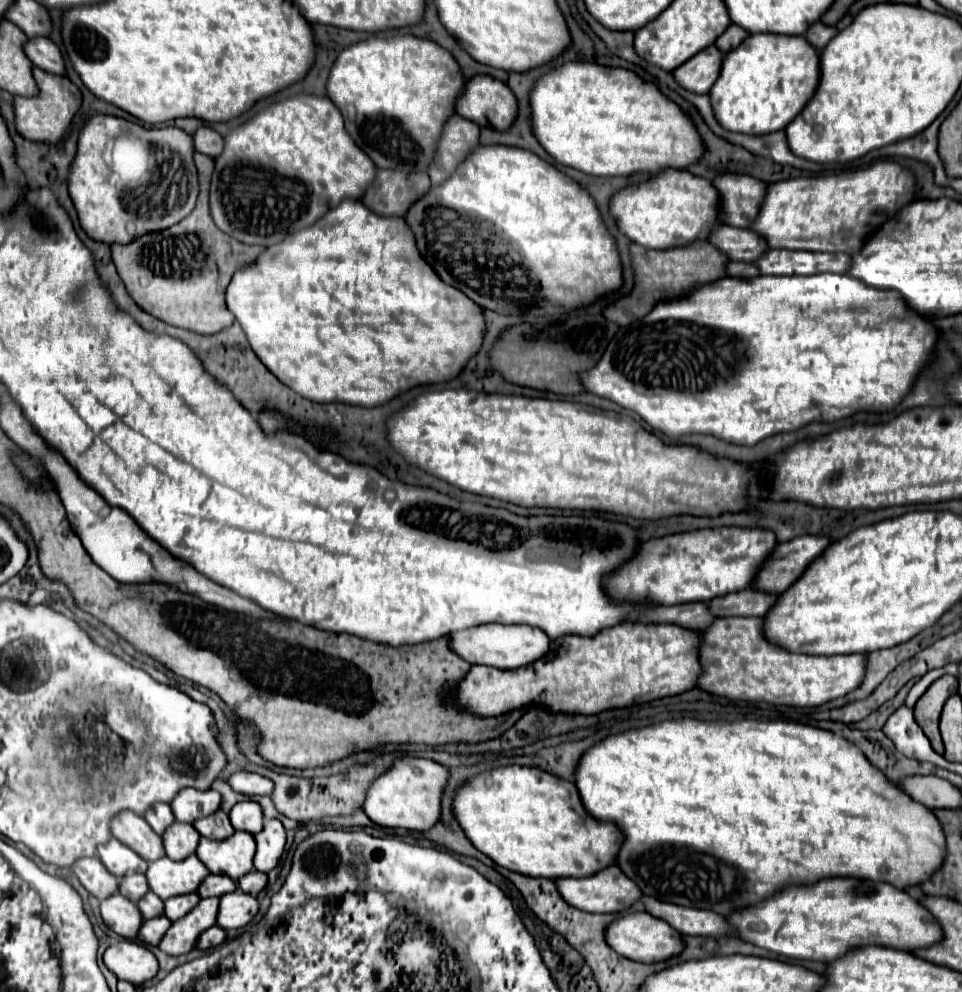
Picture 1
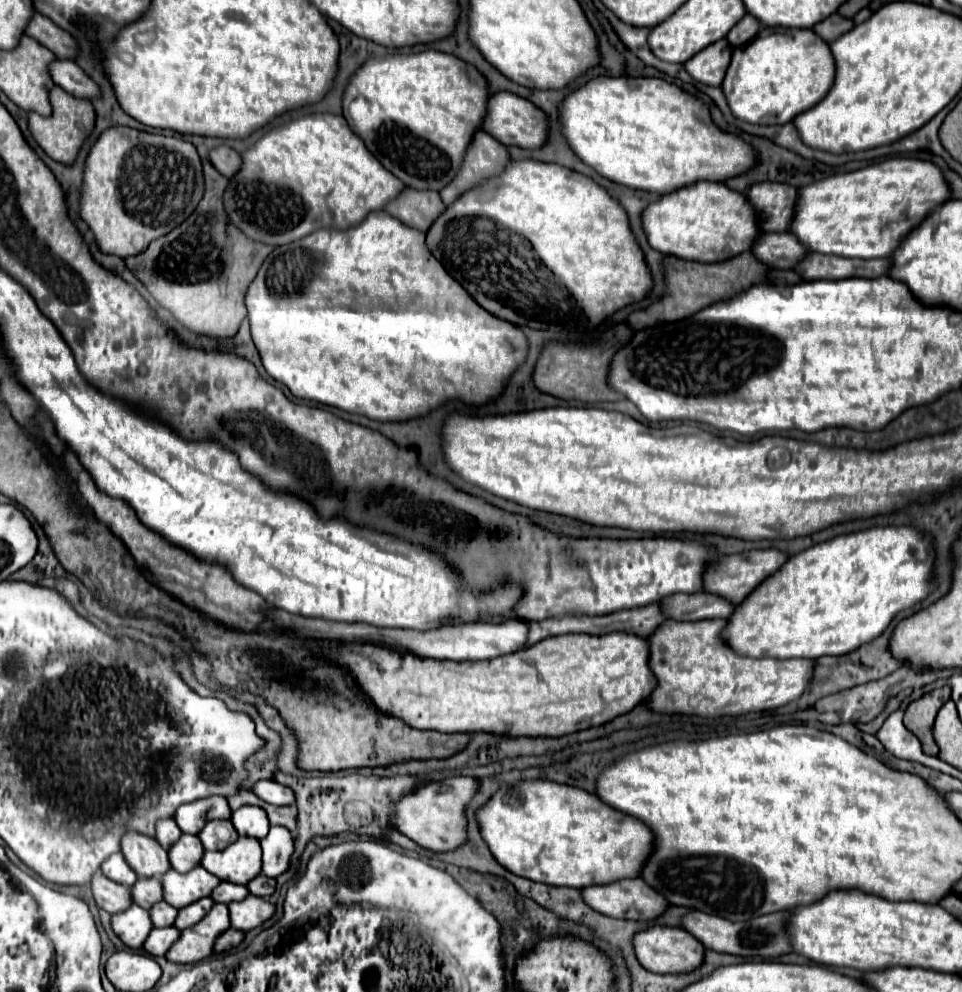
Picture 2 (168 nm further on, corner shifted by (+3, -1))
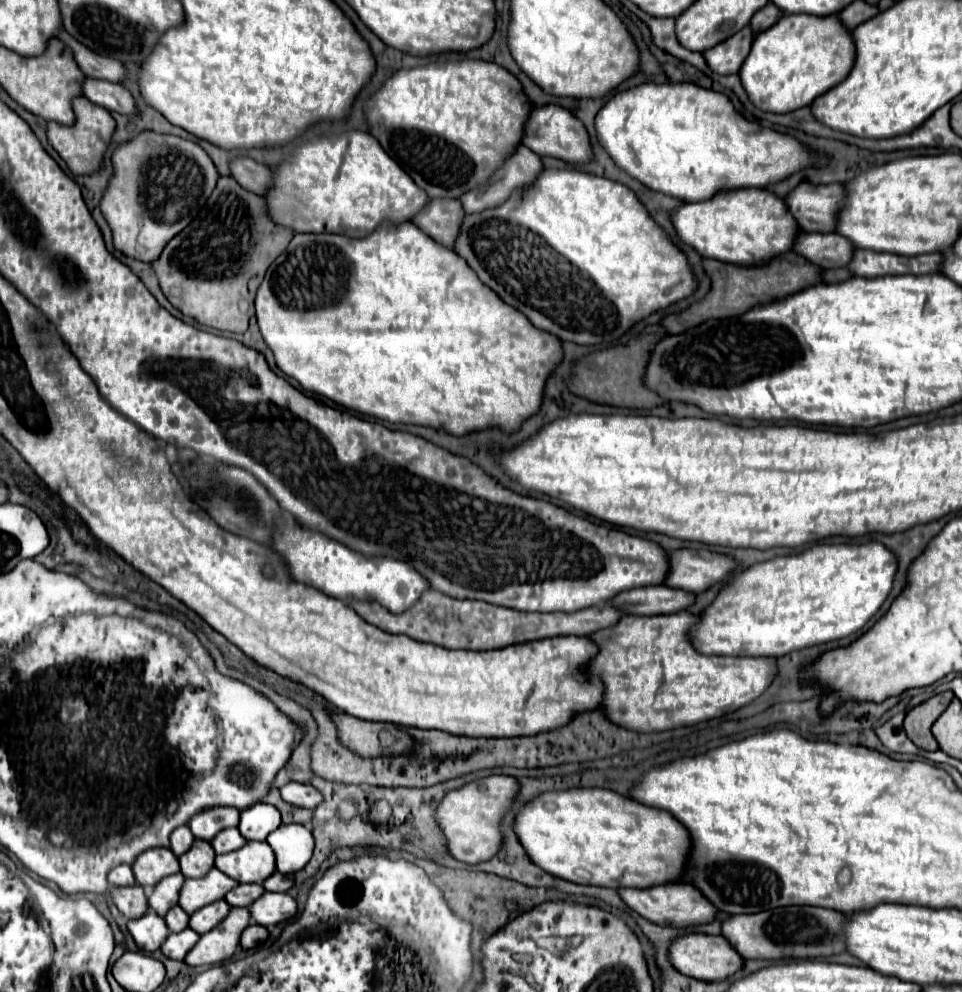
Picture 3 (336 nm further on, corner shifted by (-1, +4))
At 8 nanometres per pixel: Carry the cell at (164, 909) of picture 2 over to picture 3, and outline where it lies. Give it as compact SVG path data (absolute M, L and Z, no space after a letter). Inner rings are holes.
M174 906L164 920L166 920L170 932L182 932L184 928L188 928L190 916L186 916L186 912L184 912L180 906Z

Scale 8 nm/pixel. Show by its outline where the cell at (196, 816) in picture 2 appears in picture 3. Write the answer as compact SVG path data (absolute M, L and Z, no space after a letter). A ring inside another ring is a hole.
M212 808L196 814L190 820L190 830L198 840L210 842L220 830L234 828L240 822L240 812L236 808Z

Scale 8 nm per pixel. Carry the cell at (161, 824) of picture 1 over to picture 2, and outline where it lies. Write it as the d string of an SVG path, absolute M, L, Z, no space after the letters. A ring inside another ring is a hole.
M164 817L164 819L156 821L156 841L164 849L168 849L180 835L182 835L182 831L178 829L178 825L172 817Z

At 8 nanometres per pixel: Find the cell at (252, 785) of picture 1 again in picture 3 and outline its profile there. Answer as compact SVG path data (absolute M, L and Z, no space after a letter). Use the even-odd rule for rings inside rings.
M290 782L284 788L280 788L280 794L288 804L294 804L300 808L310 808L310 810L314 810L316 806L320 806L324 802L324 796L310 784Z

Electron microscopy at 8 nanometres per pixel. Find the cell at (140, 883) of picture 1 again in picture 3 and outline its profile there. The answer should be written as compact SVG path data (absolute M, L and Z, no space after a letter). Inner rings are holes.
M172 874L164 878L162 882L158 882L158 886L152 890L152 894L148 896L148 904L158 916L164 918L166 912L178 904L178 894L180 894L184 880L186 878L182 874Z

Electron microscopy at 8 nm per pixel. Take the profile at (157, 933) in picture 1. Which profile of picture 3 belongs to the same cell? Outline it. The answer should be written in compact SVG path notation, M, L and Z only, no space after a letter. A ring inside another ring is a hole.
M188 928L188 930L184 930L184 934L170 934L160 950L164 956L168 956L172 960L184 960L188 950L192 950L198 940L200 940L200 934L196 934L194 930Z

